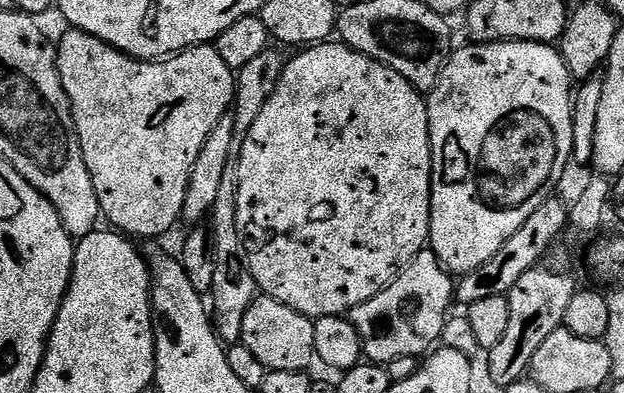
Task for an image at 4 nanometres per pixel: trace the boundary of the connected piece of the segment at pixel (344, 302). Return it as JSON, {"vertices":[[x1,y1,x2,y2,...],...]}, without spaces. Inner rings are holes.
{"vertices":[[339,41,318,43,310,47,305,47,299,53,293,55,296,56,294,56,293,59,289,58,287,62,285,62,284,71,280,75,280,80,274,89,274,93,270,97,270,101,266,101,266,105,262,105,262,113,258,113,258,121,254,121,250,133,246,133,242,149,238,152,238,158,234,163,236,172,238,173,238,201,236,202,238,233,244,246,244,258,248,261,250,273,254,277,257,288,259,288,263,294,269,295,272,299,282,301,286,305,290,305,290,309,307,315,308,318,313,321,325,318,328,315,344,317,351,312,353,307,370,301,383,287,389,287,390,284,395,281,397,275,403,271,405,265,413,259,419,251,425,250,425,248,429,246,428,230,430,229,430,213,432,212,432,146,430,145,430,133,428,132,428,104,425,96,417,91,415,87,412,87,410,81,406,81,406,77,394,73,394,69,390,69,386,65,382,65,362,53,358,53,352,47,344,46,344,44]]}

